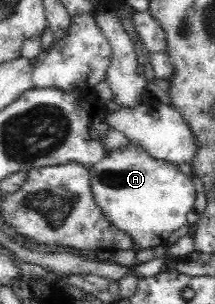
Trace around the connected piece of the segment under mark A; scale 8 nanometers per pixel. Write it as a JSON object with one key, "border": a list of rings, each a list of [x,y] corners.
{"border":[[[131,144],[125,151],[109,151],[91,171],[91,192],[105,218],[132,239],[135,251],[168,247],[173,231],[188,224],[187,214],[193,207],[197,191],[177,165],[150,157],[141,147]]]}

